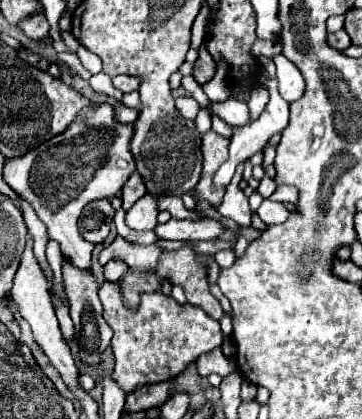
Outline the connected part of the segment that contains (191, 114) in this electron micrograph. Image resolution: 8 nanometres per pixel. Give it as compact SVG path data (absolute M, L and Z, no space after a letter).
M185 95L185 97L177 97L175 99L175 107L177 111L185 117L185 119L195 119L197 113L199 113L199 103L191 97L191 95Z

